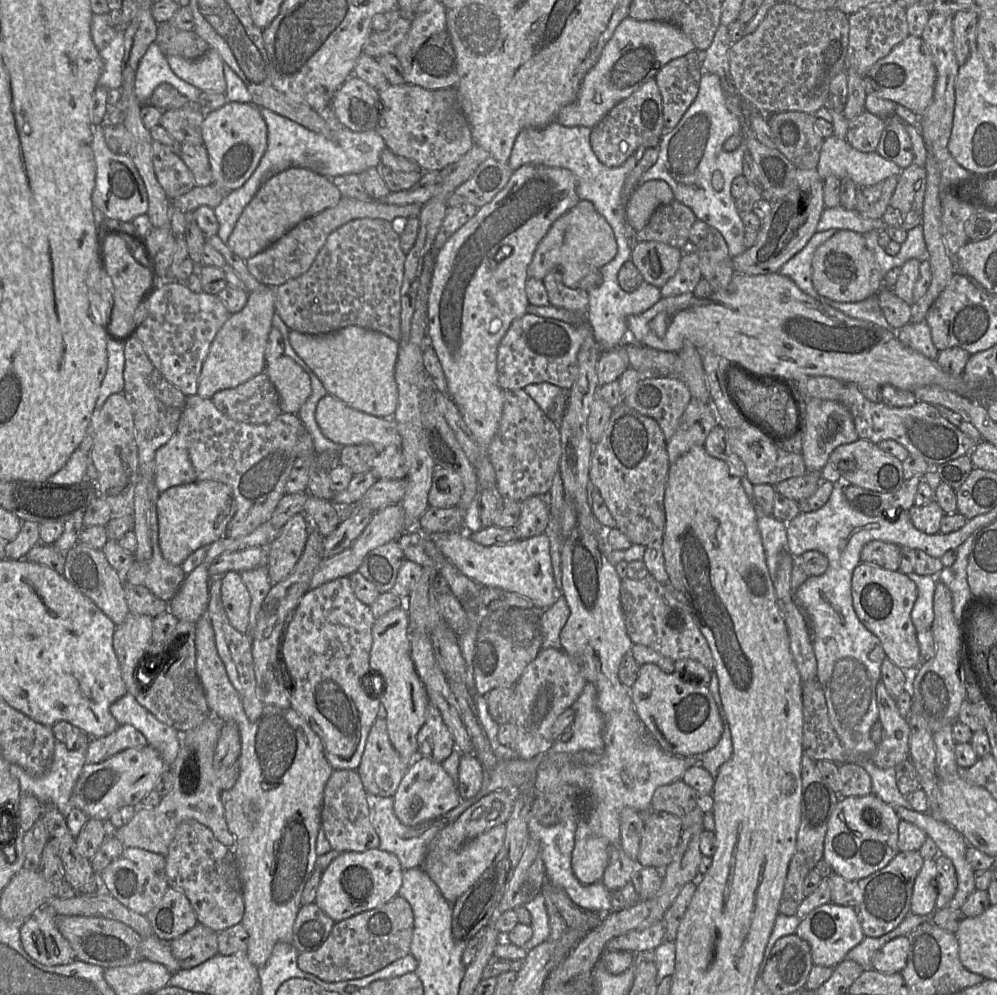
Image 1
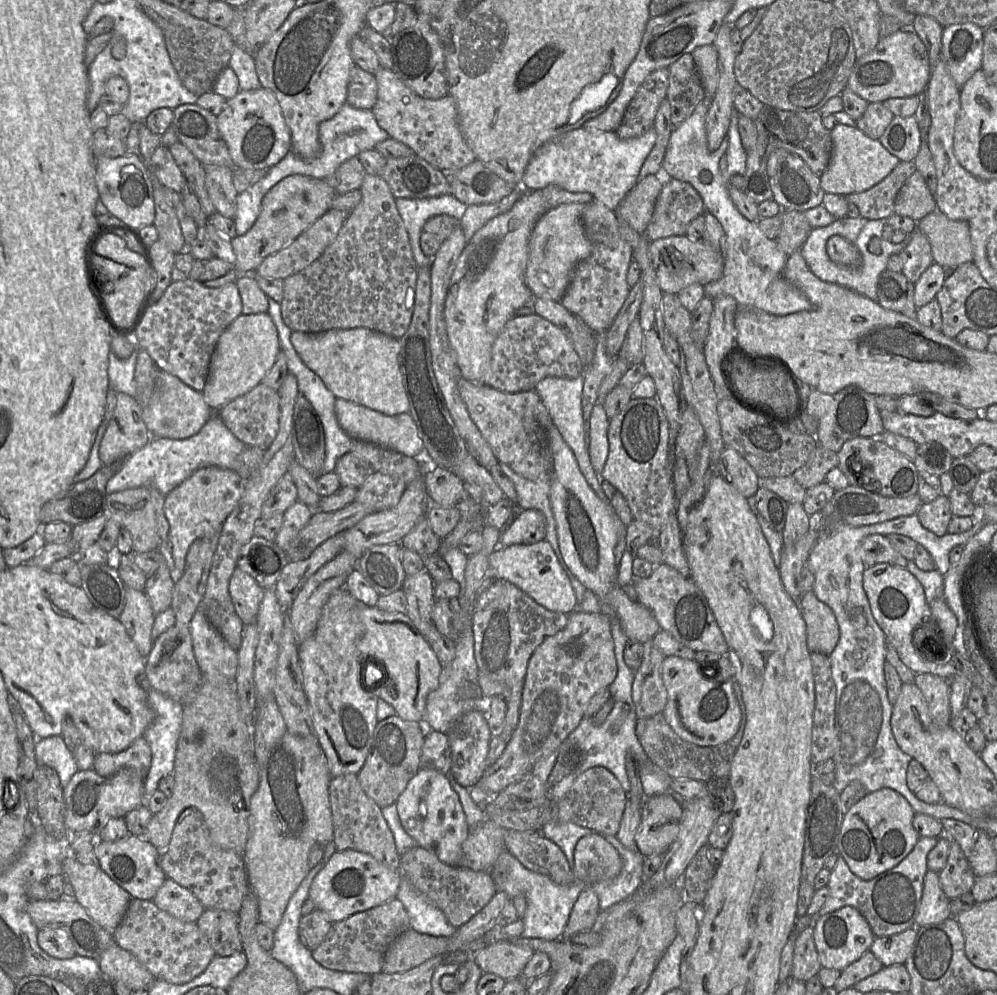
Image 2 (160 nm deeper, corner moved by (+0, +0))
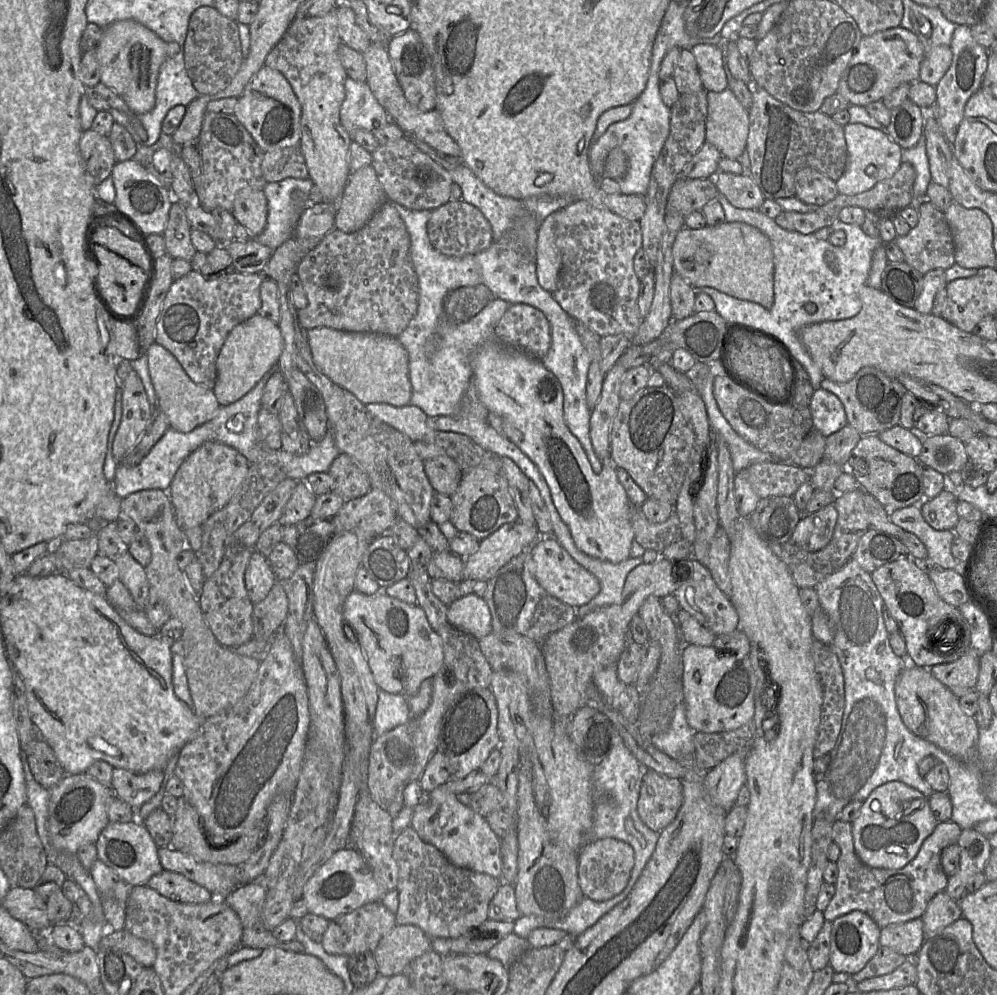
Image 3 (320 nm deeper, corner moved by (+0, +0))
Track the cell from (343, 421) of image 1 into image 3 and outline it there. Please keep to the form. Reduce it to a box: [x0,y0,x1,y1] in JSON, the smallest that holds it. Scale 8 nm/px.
[366,403,434,442]

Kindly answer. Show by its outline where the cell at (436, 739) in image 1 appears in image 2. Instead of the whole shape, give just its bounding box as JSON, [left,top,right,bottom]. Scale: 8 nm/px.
[421,730,452,775]

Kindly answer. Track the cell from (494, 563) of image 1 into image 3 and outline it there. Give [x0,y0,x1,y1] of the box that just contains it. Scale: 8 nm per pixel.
[530,535,600,609]

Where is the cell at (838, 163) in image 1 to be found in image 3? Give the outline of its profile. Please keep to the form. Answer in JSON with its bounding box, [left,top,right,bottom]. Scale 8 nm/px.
[836,123,903,195]

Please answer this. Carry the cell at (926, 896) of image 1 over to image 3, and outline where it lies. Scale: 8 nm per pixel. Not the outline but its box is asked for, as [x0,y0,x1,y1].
[921,891,961,938]

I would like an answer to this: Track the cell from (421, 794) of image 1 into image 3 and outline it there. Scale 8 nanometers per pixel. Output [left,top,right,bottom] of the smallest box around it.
[410,785,502,879]

